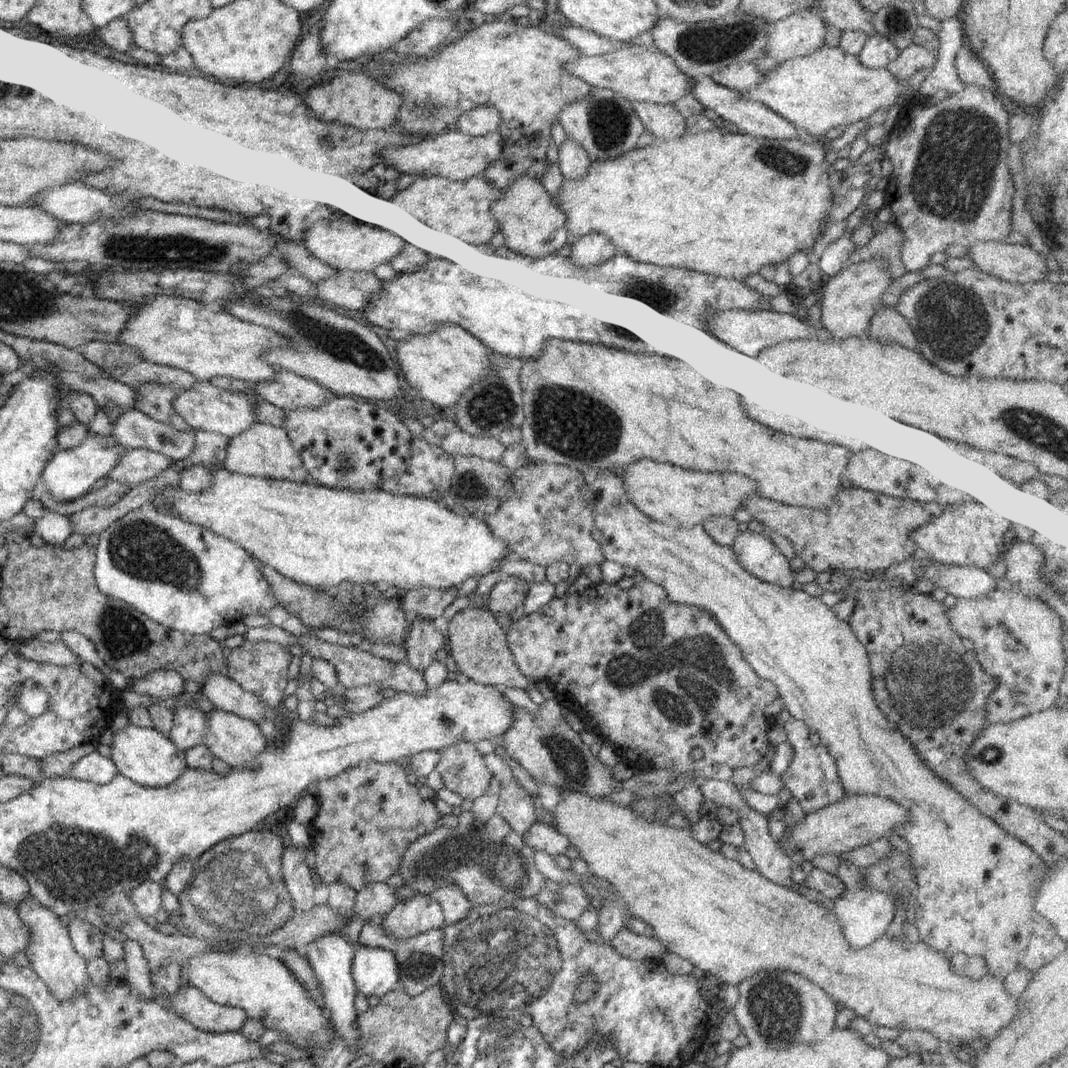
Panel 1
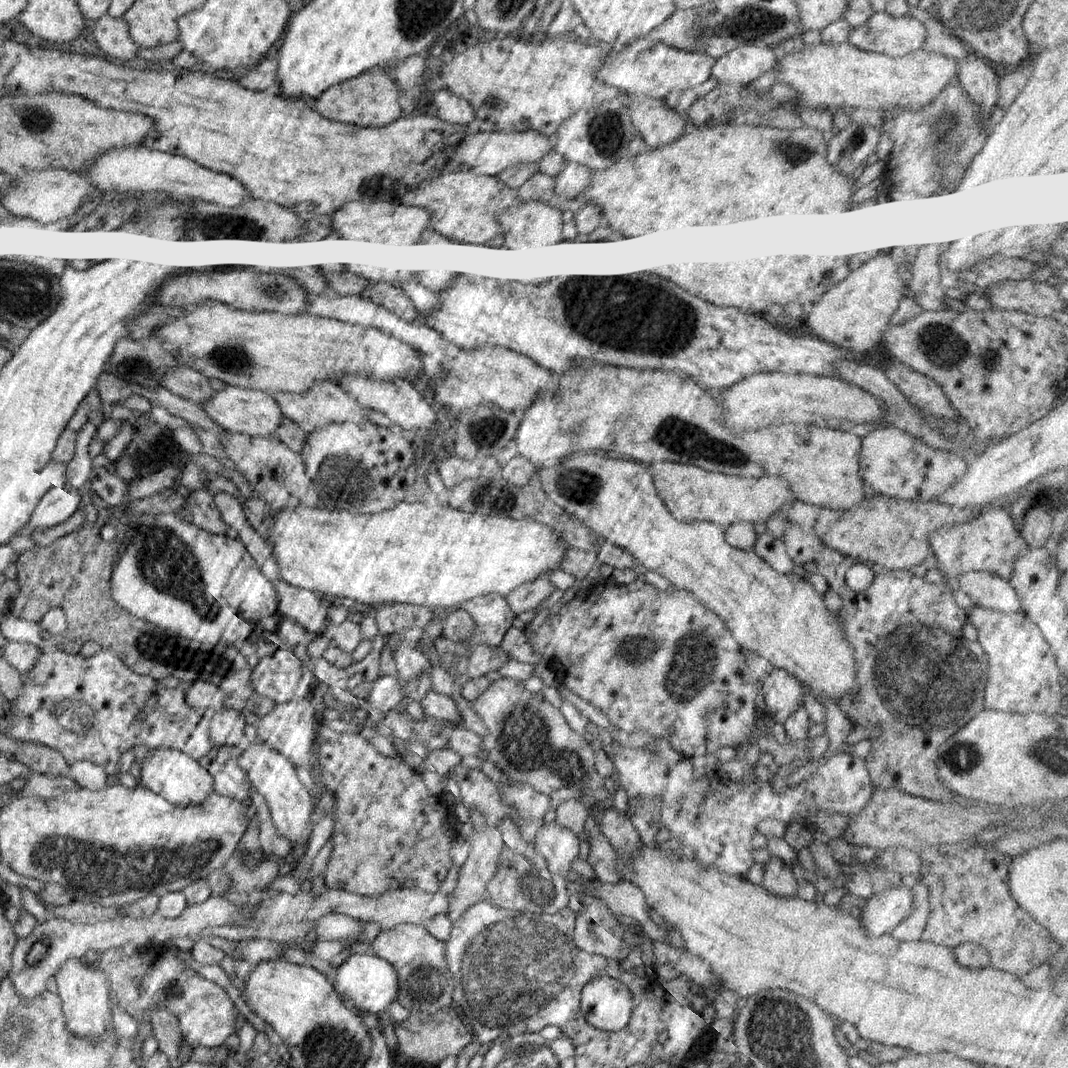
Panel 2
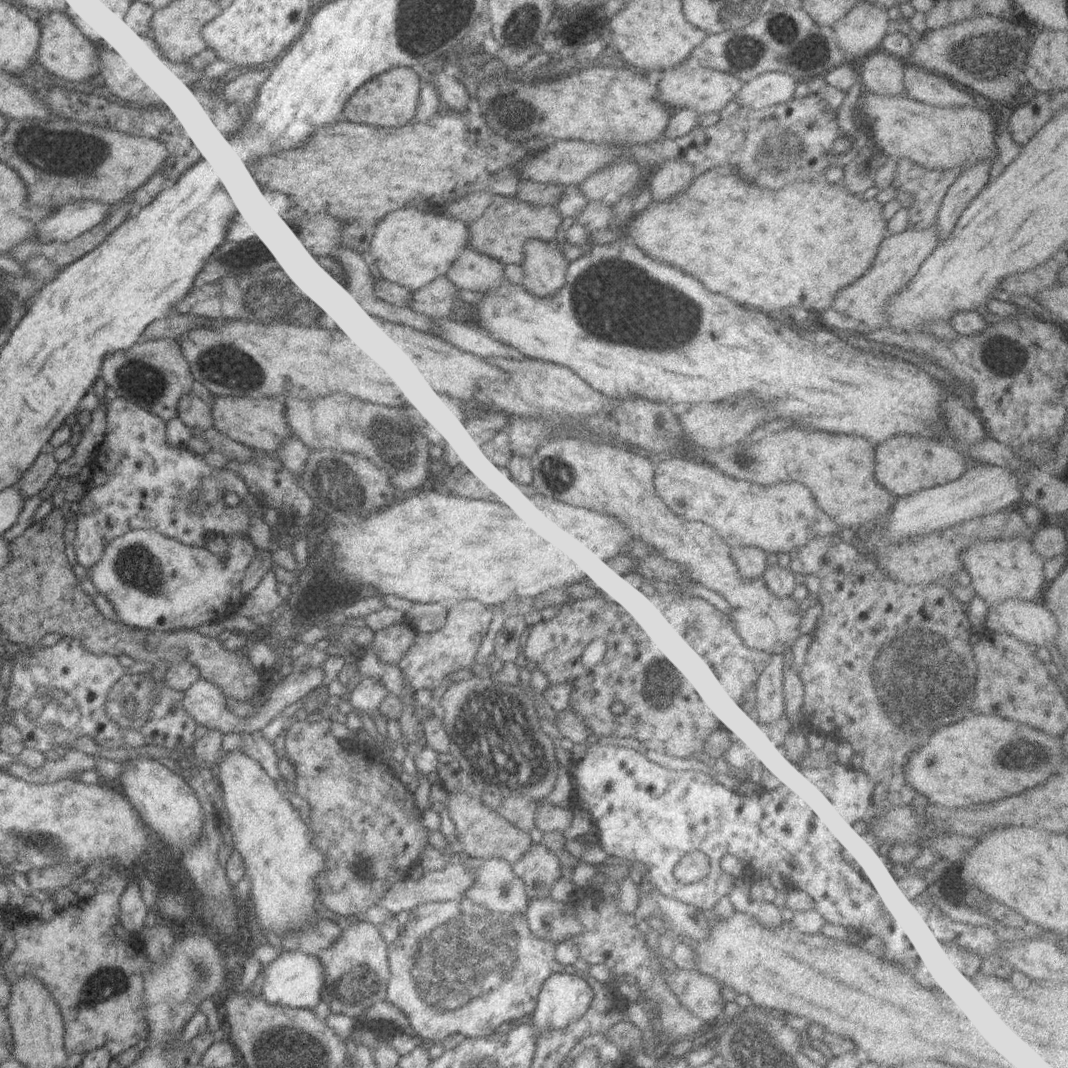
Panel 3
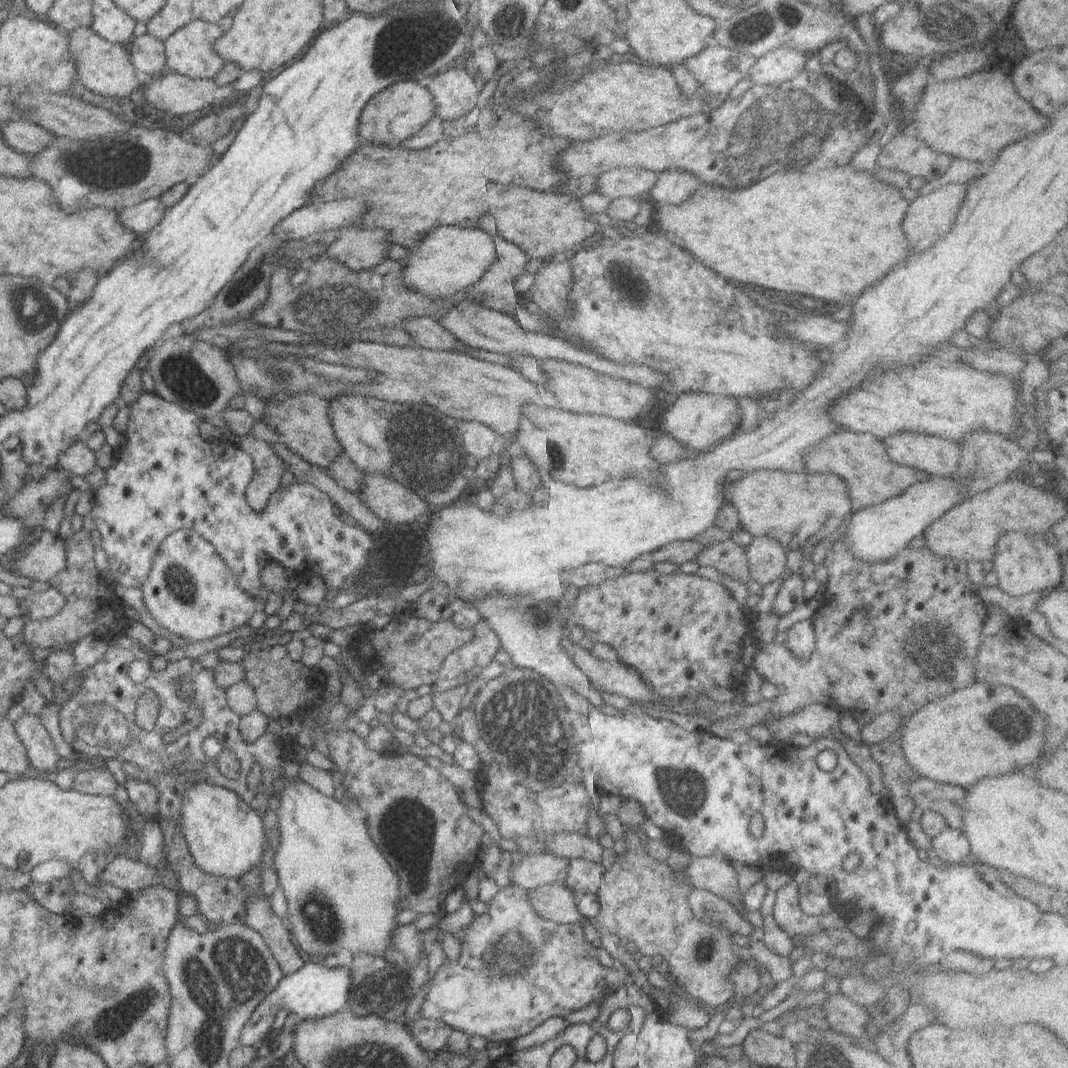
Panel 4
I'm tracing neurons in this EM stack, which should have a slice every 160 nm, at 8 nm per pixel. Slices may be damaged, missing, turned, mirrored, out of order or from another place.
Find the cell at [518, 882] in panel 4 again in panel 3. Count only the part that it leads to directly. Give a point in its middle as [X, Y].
[448, 884]

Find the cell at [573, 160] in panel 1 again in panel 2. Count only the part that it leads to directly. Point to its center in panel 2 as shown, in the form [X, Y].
[574, 179]

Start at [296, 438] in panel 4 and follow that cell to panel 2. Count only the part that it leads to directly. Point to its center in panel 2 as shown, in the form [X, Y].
[242, 412]

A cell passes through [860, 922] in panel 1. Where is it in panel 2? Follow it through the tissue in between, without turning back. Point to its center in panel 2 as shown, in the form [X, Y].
[880, 915]

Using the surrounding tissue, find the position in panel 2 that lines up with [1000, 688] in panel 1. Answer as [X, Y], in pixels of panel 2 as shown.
[996, 686]

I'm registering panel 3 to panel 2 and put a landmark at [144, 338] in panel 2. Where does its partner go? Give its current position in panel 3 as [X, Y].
[127, 344]

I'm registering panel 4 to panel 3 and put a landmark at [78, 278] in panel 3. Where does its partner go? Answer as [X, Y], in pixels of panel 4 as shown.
[103, 285]

